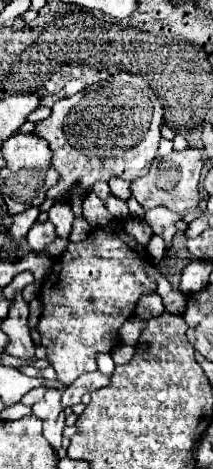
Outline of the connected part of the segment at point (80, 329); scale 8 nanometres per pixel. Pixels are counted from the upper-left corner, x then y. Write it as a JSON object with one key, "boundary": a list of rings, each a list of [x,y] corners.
{"boundary":[[[111,220],[103,228],[93,228],[91,234],[83,242],[69,242],[67,250],[55,260],[49,278],[41,286],[41,304],[43,314],[37,324],[37,332],[41,334],[41,344],[47,348],[47,360],[57,372],[57,382],[61,382],[61,388],[47,388],[45,396],[31,406],[33,414],[43,420],[43,436],[47,442],[59,450],[61,448],[61,432],[65,426],[65,412],[61,406],[63,392],[85,372],[97,370],[95,356],[99,352],[111,352],[113,346],[119,340],[119,328],[121,324],[135,314],[135,306],[141,296],[153,294],[157,290],[157,282],[147,276],[147,246],[139,244],[125,232],[125,220]]]}

